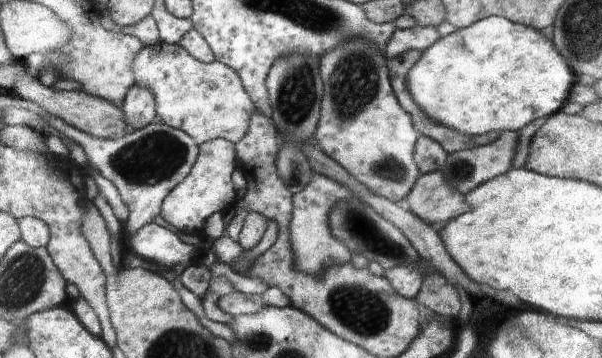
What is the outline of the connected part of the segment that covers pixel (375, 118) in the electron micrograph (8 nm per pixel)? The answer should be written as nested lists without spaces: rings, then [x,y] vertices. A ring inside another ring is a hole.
[[[356,36],[322,54],[319,61],[323,99],[312,138],[327,157],[336,161],[351,177],[366,187],[368,192],[397,204],[409,196],[422,175],[416,163],[416,144],[422,136],[413,126],[408,111],[397,100],[388,59],[374,42]]]

